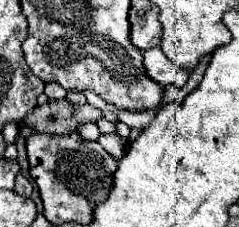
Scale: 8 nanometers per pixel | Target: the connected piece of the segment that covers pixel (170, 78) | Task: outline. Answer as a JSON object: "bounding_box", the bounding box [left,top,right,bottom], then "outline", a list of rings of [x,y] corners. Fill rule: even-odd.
{"bounding_box":[143,47,189,89],"outline":[[[153,47],[143,53],[143,65],[145,65],[145,73],[149,75],[149,79],[157,81],[165,89],[167,87],[181,89],[189,79],[189,75],[185,71],[181,73],[181,69],[173,65],[173,61],[169,61],[159,47]]]}

